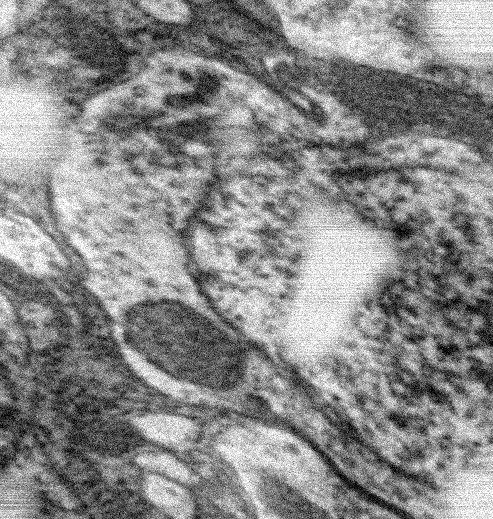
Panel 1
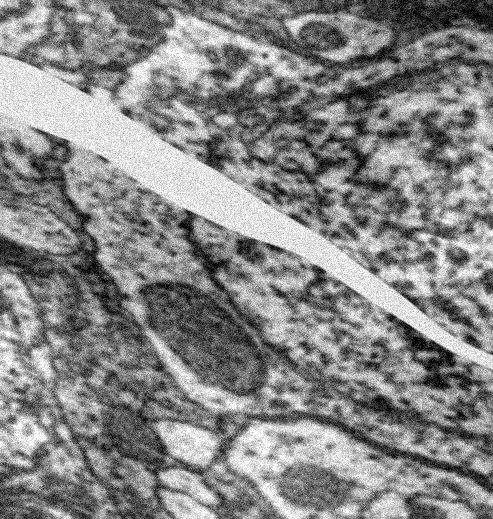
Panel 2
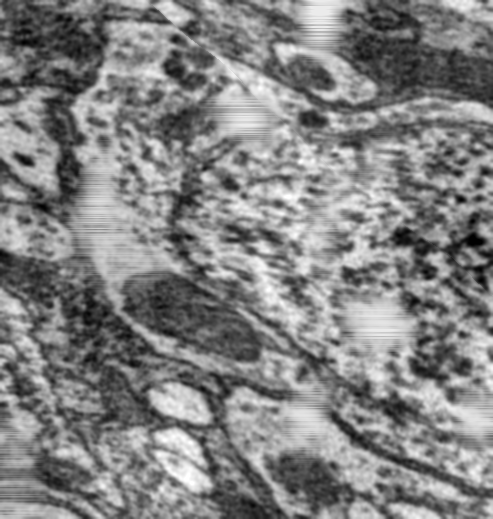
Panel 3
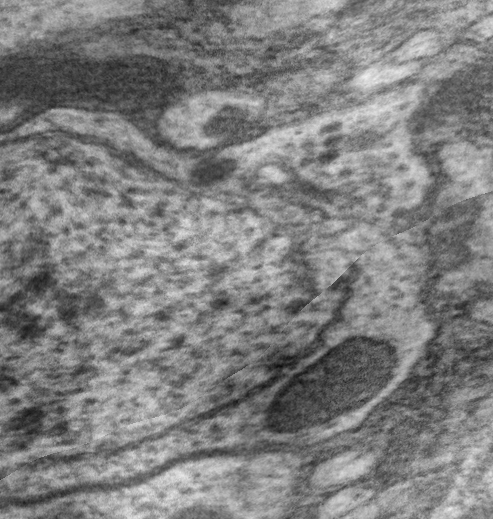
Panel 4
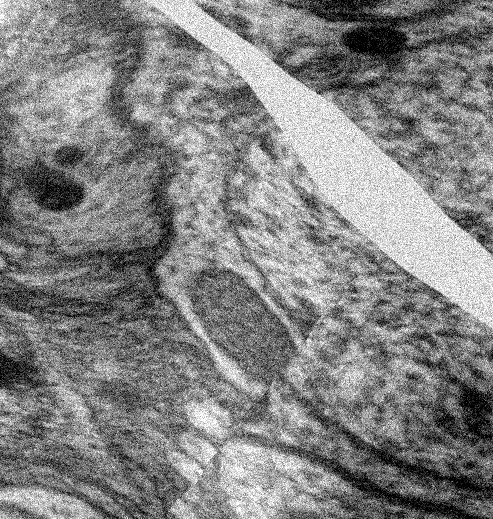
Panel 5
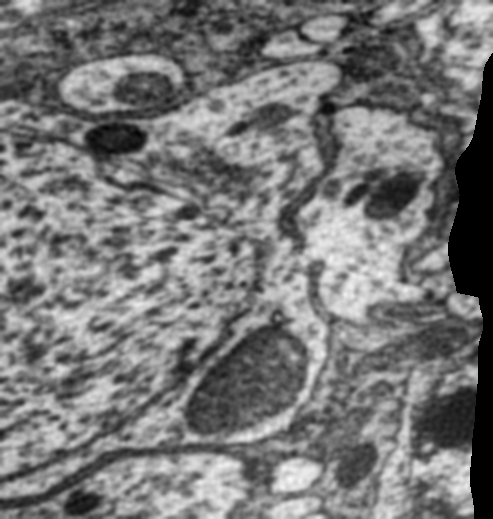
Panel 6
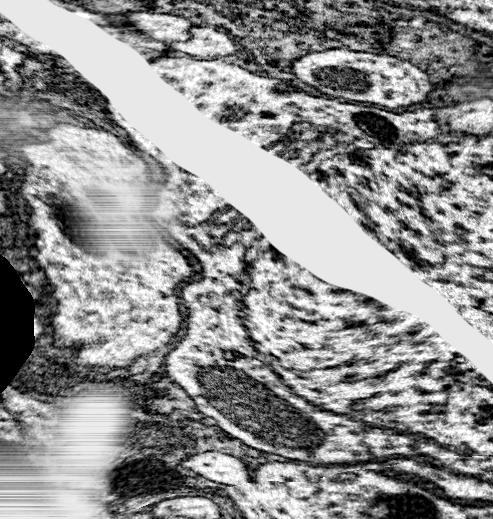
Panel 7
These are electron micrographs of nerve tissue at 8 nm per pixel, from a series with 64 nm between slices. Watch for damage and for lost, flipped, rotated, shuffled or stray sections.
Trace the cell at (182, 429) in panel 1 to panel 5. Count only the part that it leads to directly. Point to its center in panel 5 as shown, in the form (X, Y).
(207, 416)

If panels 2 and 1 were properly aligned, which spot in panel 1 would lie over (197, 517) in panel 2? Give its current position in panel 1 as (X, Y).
(161, 490)

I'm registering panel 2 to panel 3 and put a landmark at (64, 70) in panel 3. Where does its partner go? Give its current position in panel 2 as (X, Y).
(119, 32)

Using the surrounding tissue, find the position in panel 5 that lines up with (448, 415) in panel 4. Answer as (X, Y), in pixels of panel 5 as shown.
(117, 365)

